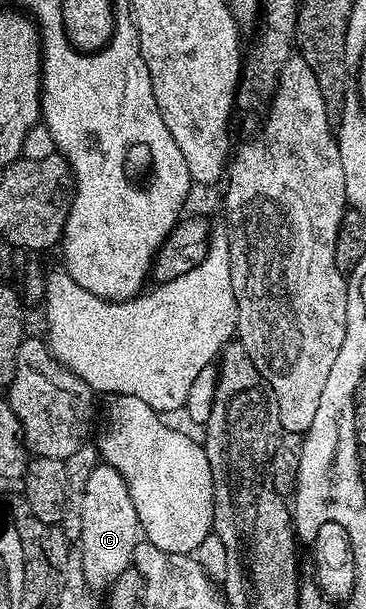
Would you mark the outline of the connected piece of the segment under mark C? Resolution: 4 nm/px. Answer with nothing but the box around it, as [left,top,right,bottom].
[77,462,141,588]

